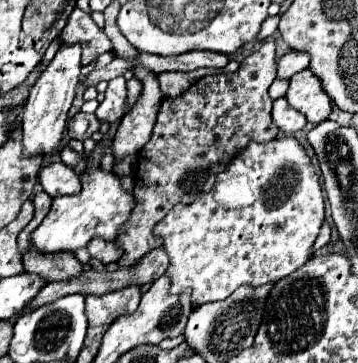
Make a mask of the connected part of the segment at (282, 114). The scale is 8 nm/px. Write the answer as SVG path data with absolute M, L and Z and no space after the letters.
M283 98L273 102L273 122L285 134L295 134L295 132L303 130L303 126L307 124L305 116L301 112L293 110Z

